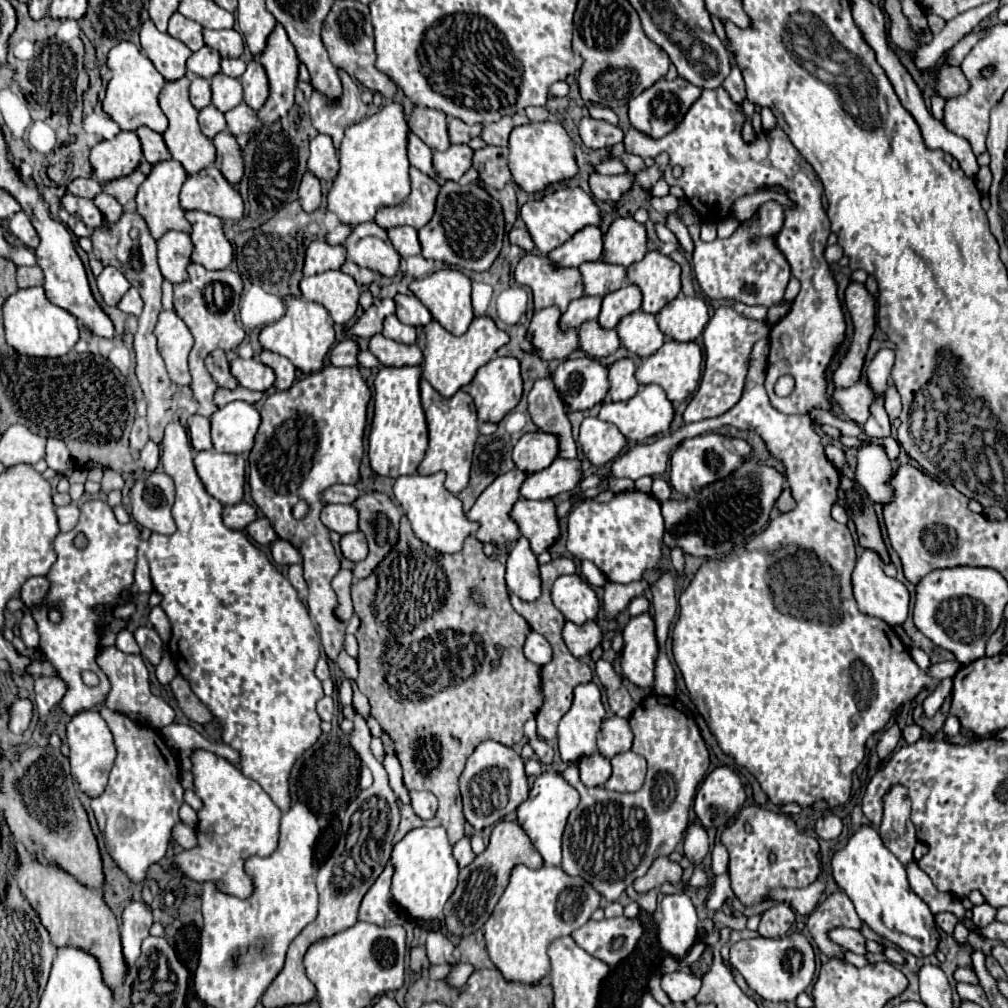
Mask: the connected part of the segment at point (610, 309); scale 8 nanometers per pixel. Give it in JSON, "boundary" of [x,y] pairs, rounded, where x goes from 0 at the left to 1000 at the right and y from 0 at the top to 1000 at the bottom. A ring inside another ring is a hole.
{"boundary":[[[622,282],[598,296],[592,319],[598,325],[610,325],[616,315],[632,310],[634,306],[636,306],[636,288],[632,288],[632,284],[628,282]]]}

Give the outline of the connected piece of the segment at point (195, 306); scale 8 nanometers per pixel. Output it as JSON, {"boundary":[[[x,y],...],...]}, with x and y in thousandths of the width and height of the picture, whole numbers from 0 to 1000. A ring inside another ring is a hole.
{"boundary":[[[188,262],[186,270],[188,270],[188,276],[174,284],[174,310],[186,321],[189,331],[193,333],[193,341],[191,343],[195,343],[195,351],[207,351],[213,345],[221,345],[223,349],[235,345],[239,341],[239,337],[243,335],[243,327],[235,321],[237,294],[239,294],[239,288],[241,288],[239,274],[227,266],[219,268],[219,270],[207,270],[201,264],[195,264],[195,262]],[[213,278],[225,282],[227,288],[229,288],[229,298],[227,298],[227,302],[225,302],[225,306],[221,310],[209,310],[205,306],[203,296],[201,296],[203,284],[207,280],[213,280]]]}

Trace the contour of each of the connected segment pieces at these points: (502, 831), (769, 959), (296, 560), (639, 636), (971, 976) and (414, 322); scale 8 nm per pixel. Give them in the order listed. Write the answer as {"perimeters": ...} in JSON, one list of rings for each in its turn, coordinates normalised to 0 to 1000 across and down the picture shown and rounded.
{"perimeters":[[[[497,813],[487,825],[487,833],[485,833],[485,839],[481,841],[481,845],[477,845],[463,861],[459,861],[455,865],[455,877],[453,877],[451,885],[447,887],[445,895],[441,897],[441,917],[443,917],[445,925],[449,925],[451,929],[471,927],[487,909],[491,897],[495,895],[497,887],[501,885],[501,881],[505,877],[509,859],[513,859],[513,857],[537,861],[539,851],[529,841],[525,829],[513,815]]],[[[791,927],[789,931],[779,929],[771,933],[755,931],[755,929],[735,933],[725,938],[723,956],[733,962],[733,966],[741,972],[745,982],[749,982],[755,990],[763,994],[789,992],[795,984],[801,982],[809,966],[809,946],[805,942],[805,937],[795,927]]],[[[279,534],[269,540],[269,552],[271,552],[271,556],[273,556],[275,560],[279,560],[279,562],[299,560],[299,550],[297,550],[297,546],[295,546],[293,542],[289,542],[287,538],[279,536]]],[[[644,607],[626,611],[618,623],[618,645],[616,645],[616,665],[618,671],[636,681],[648,683],[648,661],[652,657],[652,631],[650,617]]],[[[949,960],[947,962],[947,972],[949,974],[959,974],[959,976],[971,976],[971,970],[963,960]]],[[[394,292],[392,294],[392,302],[394,302],[394,315],[400,321],[418,325],[424,323],[430,315],[428,310],[424,308],[424,304],[414,296],[414,294],[402,294],[402,292]]]]}

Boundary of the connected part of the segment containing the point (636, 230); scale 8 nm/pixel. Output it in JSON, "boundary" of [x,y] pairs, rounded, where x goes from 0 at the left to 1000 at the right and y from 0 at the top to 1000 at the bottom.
{"boundary":[[[628,214],[610,216],[598,234],[598,260],[626,264],[642,252],[642,228]]]}

